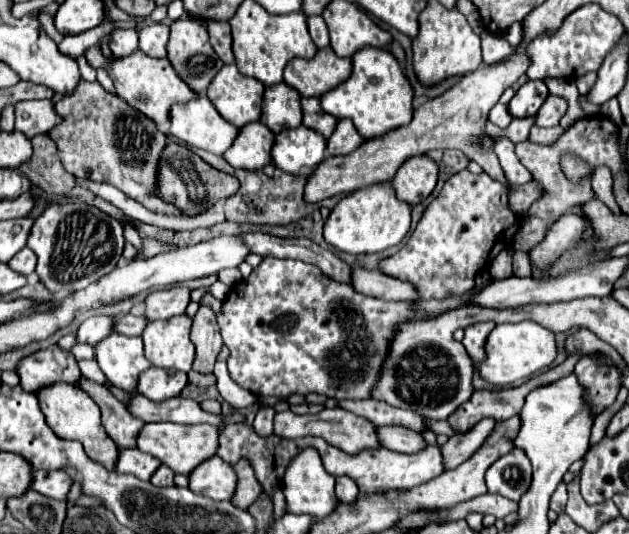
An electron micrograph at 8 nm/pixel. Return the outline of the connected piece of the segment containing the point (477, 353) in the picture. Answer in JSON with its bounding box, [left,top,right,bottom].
[464,322,496,364]

